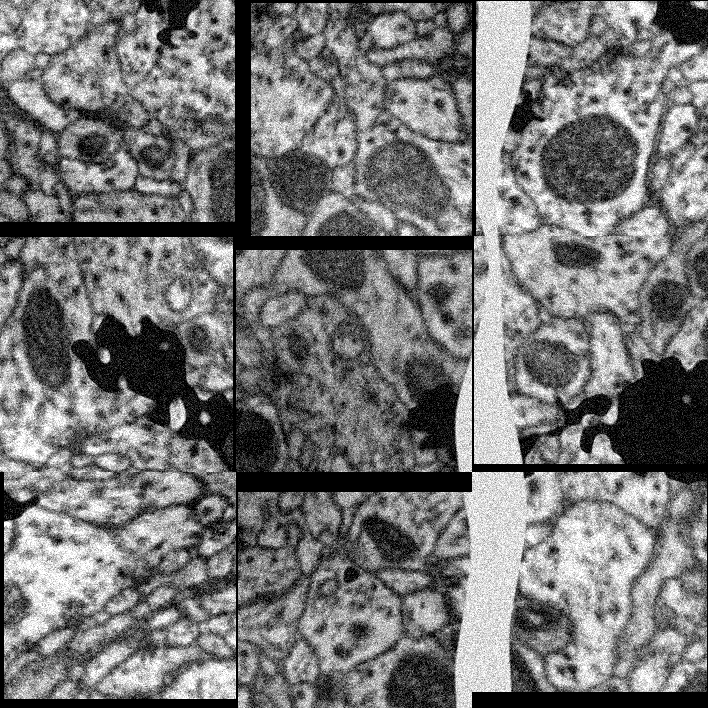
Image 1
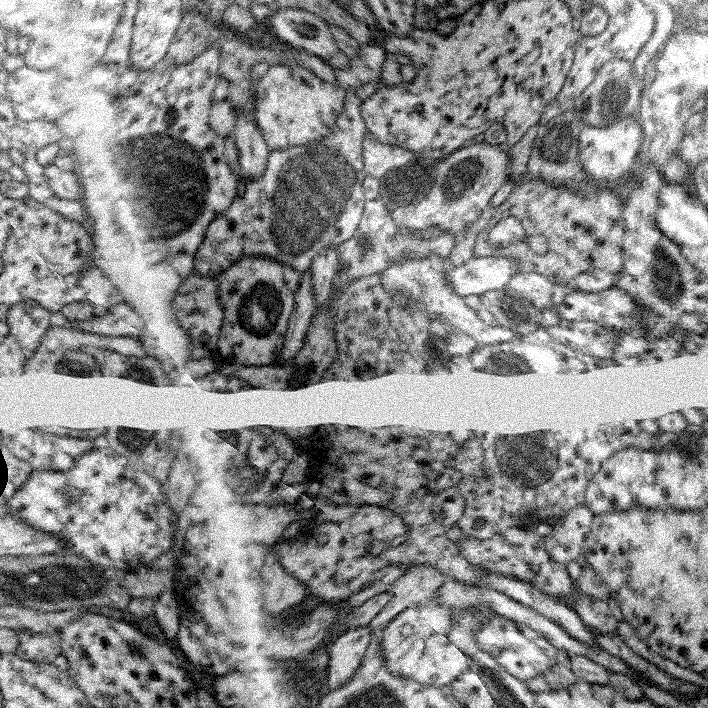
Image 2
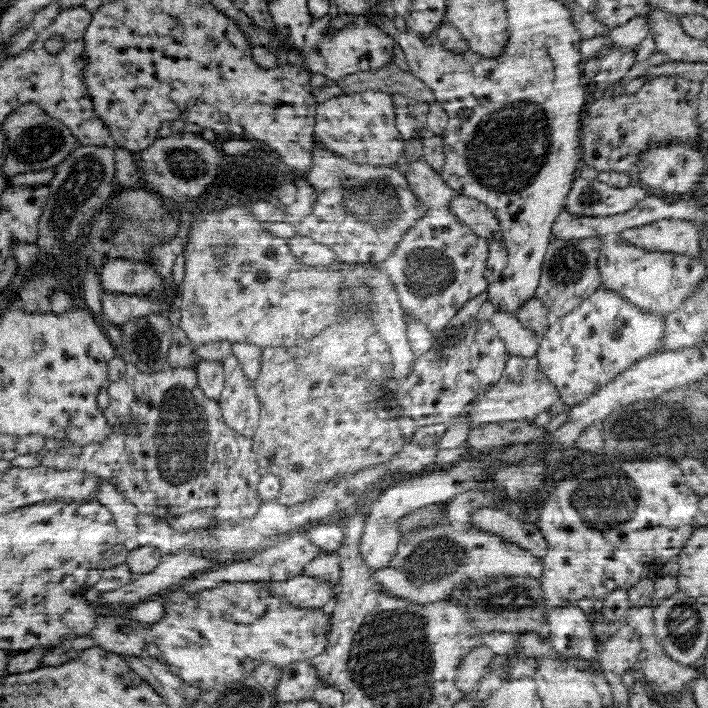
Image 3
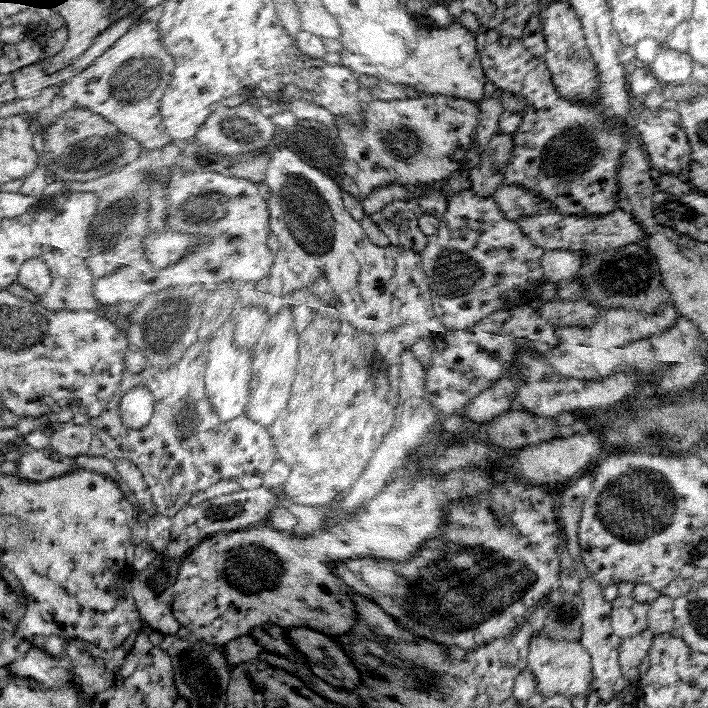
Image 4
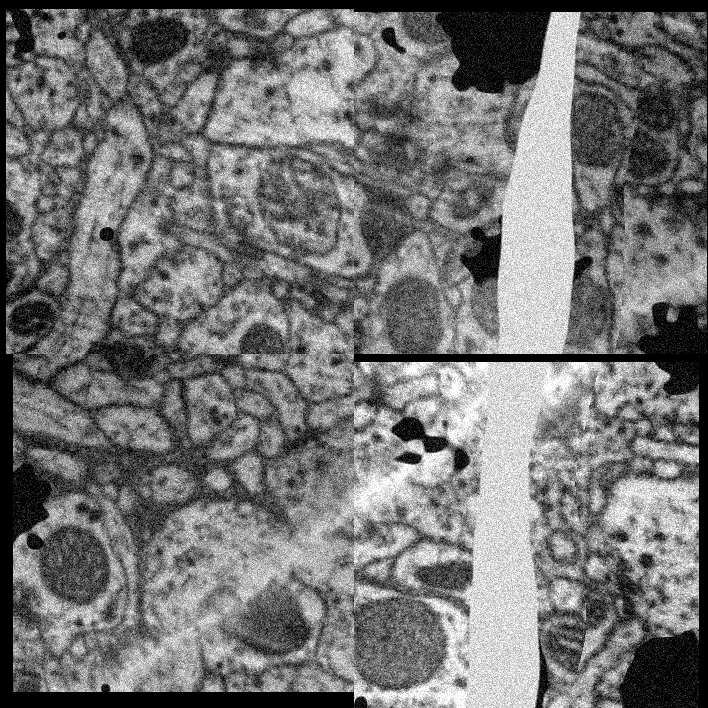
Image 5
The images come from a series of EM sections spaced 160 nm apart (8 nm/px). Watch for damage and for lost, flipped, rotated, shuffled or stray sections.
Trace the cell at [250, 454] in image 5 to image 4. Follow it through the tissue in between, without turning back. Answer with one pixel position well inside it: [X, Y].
[415, 417]

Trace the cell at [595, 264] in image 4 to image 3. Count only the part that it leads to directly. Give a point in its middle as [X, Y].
[568, 273]

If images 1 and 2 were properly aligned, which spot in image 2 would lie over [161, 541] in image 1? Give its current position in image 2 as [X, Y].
[614, 559]

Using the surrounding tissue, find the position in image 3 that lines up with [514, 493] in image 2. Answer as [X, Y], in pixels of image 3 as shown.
[192, 483]

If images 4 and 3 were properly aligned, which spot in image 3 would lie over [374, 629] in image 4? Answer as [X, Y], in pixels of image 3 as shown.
[357, 632]

